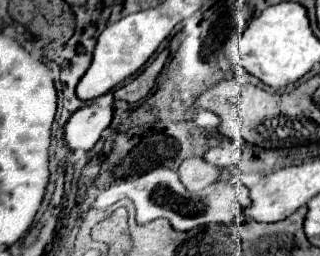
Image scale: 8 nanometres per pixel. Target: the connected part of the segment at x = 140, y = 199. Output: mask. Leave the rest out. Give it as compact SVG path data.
M159 166L149 170L143 176L137 178L129 178L125 180L123 190L119 190L119 194L115 194L115 200L119 200L121 196L131 198L131 202L135 204L137 210L137 222L139 224L147 224L155 218L165 218L171 222L171 226L179 232L187 232L191 228L197 226L205 226L205 224L215 224L215 222L235 222L235 220L243 220L241 208L245 206L243 202L237 200L237 190L235 186L227 186L221 182L215 182L211 186L207 186L201 192L189 192L185 190L185 186L179 182L177 172L173 172L171 168Z

